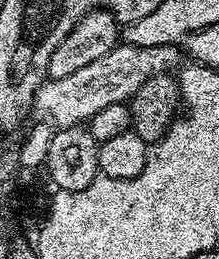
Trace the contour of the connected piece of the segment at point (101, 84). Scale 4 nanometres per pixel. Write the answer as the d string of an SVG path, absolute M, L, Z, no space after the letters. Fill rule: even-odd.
M119 43L117 48L108 50L104 58L96 58L96 62L68 74L68 78L47 79L34 93L33 107L39 108L46 115L43 117L53 124L55 129L73 128L90 121L98 111L106 109L107 106L133 100L136 90L140 90L140 86L144 86L148 78L156 74L173 73L183 60L183 53L171 44L132 46Z

